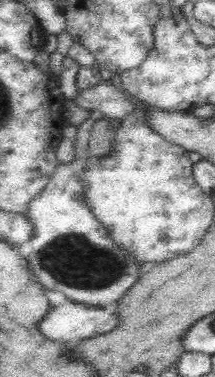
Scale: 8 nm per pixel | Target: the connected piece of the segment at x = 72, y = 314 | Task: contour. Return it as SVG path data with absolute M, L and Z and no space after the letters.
M67 300L60 307L50 309L39 329L54 340L73 343L111 332L118 325L120 313L112 306L87 306L78 301Z

